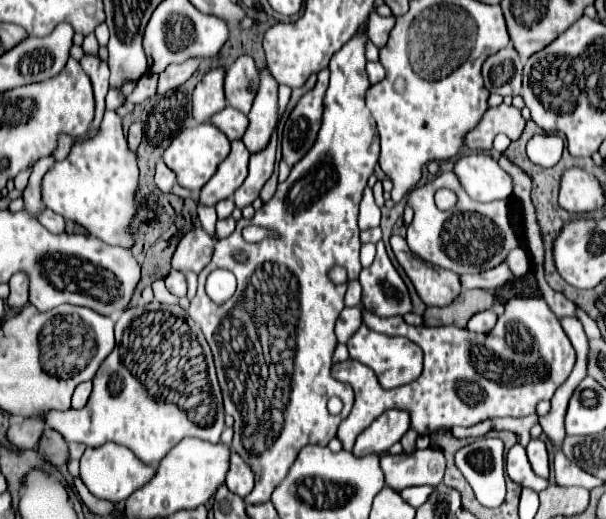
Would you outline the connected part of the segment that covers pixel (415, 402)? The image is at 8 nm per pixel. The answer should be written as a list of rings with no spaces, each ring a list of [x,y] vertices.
[[[512,297],[504,303],[504,313],[486,335],[470,333],[454,325],[412,327],[402,317],[376,317],[362,311],[364,323],[388,337],[406,337],[424,353],[422,375],[406,385],[384,389],[370,367],[356,361],[342,361],[332,367],[332,377],[350,383],[356,393],[350,415],[338,425],[338,439],[350,451],[354,439],[386,409],[410,413],[410,427],[418,435],[432,435],[452,427],[472,427],[494,417],[526,417],[536,413],[536,403],[552,399],[554,391],[568,379],[576,353],[558,317],[540,297]]]

